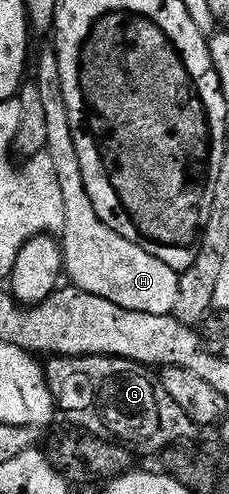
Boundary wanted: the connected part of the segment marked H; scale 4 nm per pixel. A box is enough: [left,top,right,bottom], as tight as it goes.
[34,47,179,316]

